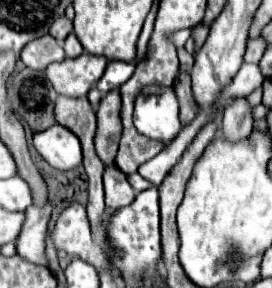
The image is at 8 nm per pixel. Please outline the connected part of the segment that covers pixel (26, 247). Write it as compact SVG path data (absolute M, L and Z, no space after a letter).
M48 202L46 208L26 208L24 210L26 220L24 226L20 230L20 236L16 238L16 252L18 256L22 256L24 260L32 262L32 264L40 264L46 266L46 228L48 228L48 220L52 214L52 204Z

